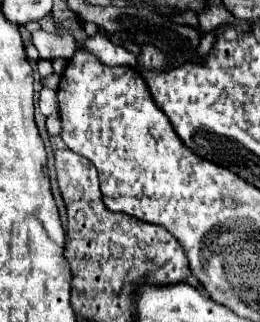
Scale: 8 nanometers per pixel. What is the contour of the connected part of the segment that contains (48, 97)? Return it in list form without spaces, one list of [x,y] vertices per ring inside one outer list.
[[[42,88],[38,106],[40,106],[40,112],[42,112],[44,116],[50,116],[50,114],[58,112],[58,100],[56,100],[56,92],[54,92],[54,90],[50,90],[50,88]]]

